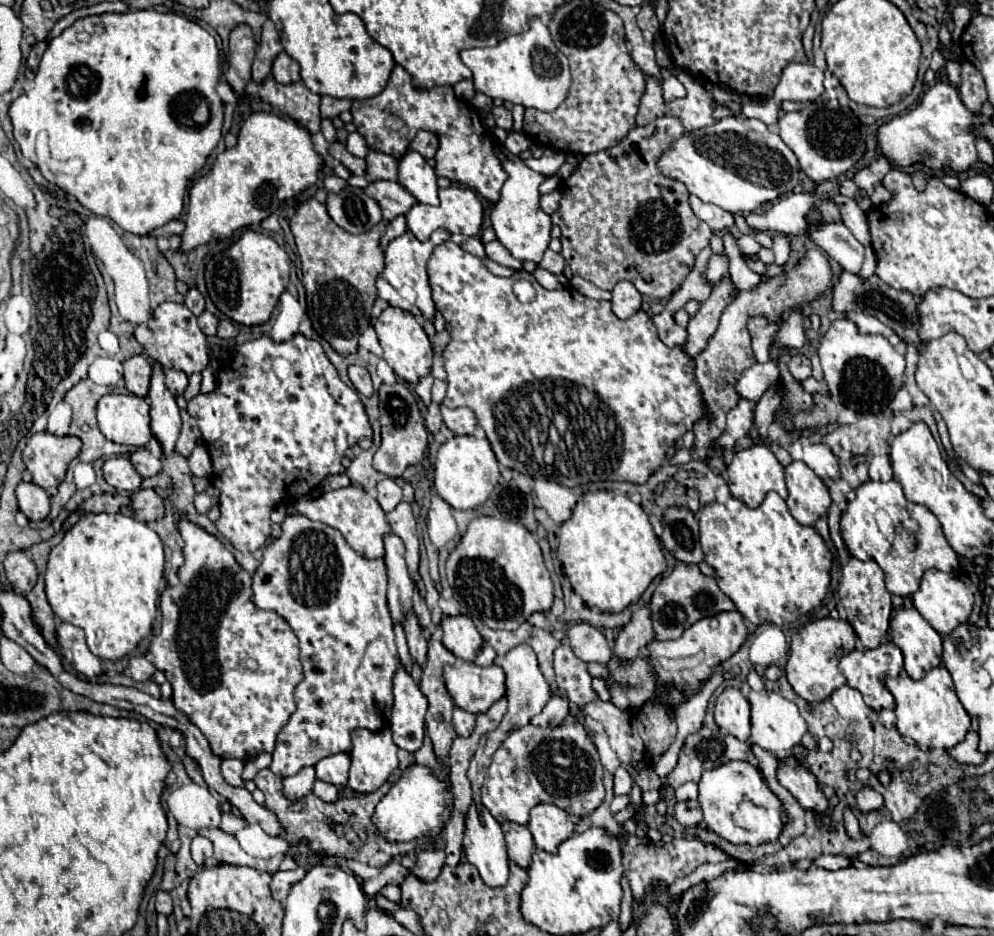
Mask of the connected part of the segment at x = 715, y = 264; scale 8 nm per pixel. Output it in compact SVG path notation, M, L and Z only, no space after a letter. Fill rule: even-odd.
M712 253L708 259L708 265L706 265L706 273L704 273L706 281L710 285L716 285L718 281L728 279L730 277L728 265L730 265L730 259L726 257L726 253Z

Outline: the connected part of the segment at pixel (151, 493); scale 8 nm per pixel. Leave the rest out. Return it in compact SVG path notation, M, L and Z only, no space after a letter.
M140 489L130 495L134 519L154 521L164 517L164 499L154 489Z

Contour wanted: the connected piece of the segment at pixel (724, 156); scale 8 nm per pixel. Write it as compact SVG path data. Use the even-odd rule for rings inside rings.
M726 117L714 125L684 133L660 155L658 171L682 181L688 191L706 203L714 203L728 213L752 213L762 203L790 193L798 185L798 159L780 139L758 119Z

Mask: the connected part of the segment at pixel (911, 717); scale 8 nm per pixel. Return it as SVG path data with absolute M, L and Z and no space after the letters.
M934 667L920 681L910 679L902 671L894 679L888 677L886 687L896 699L896 729L902 735L916 741L920 747L928 747L928 749L944 747L944 749L950 749L950 747L958 745L964 739L964 735L968 733L970 715L960 705L956 693L954 693L952 677L950 677L946 667Z

